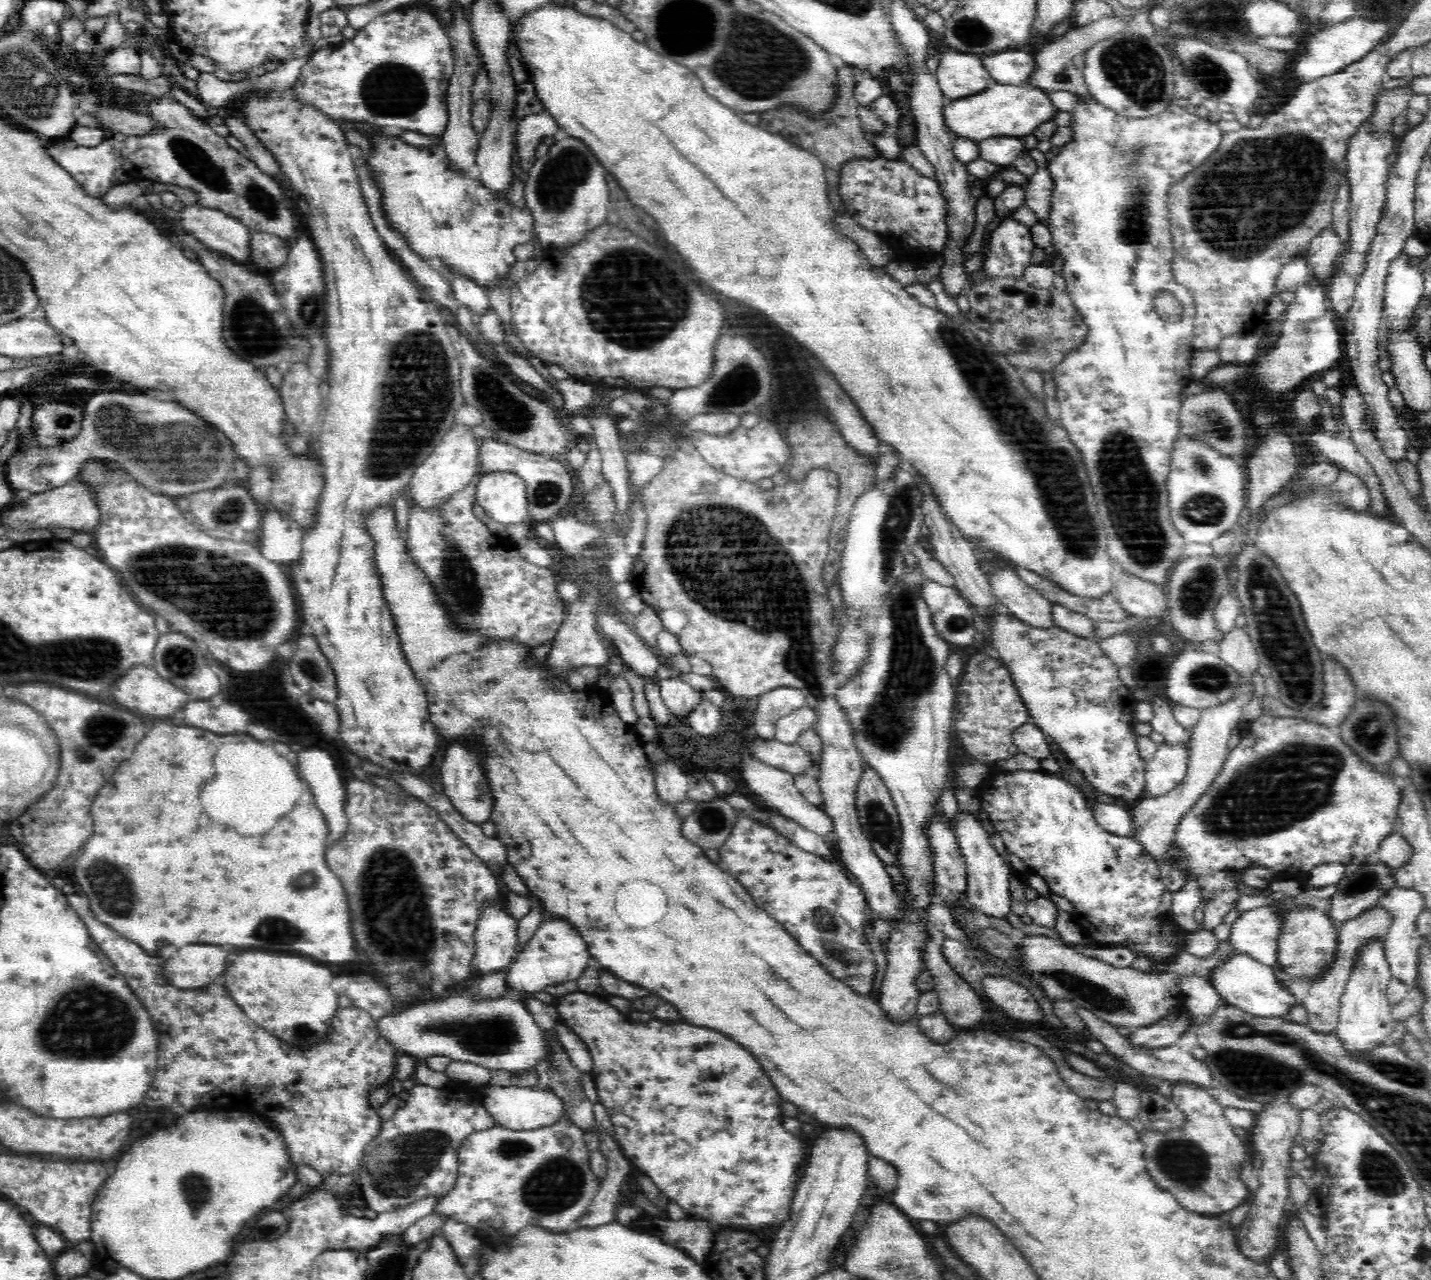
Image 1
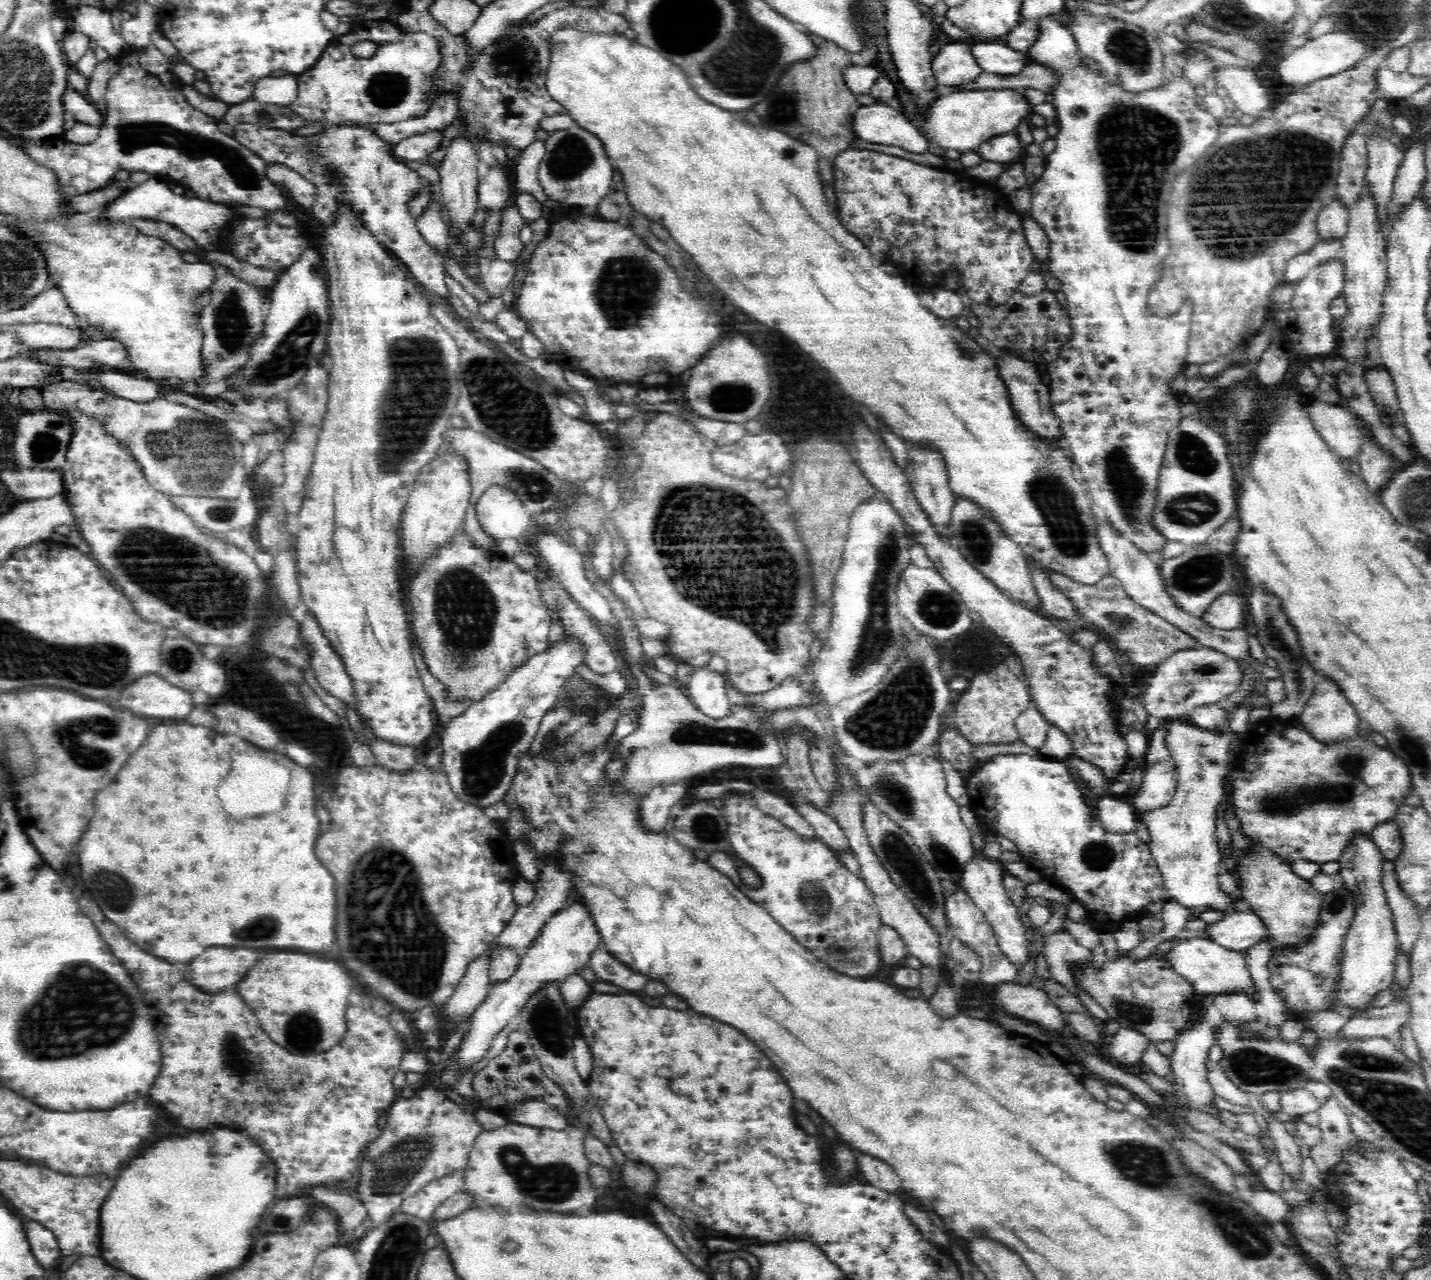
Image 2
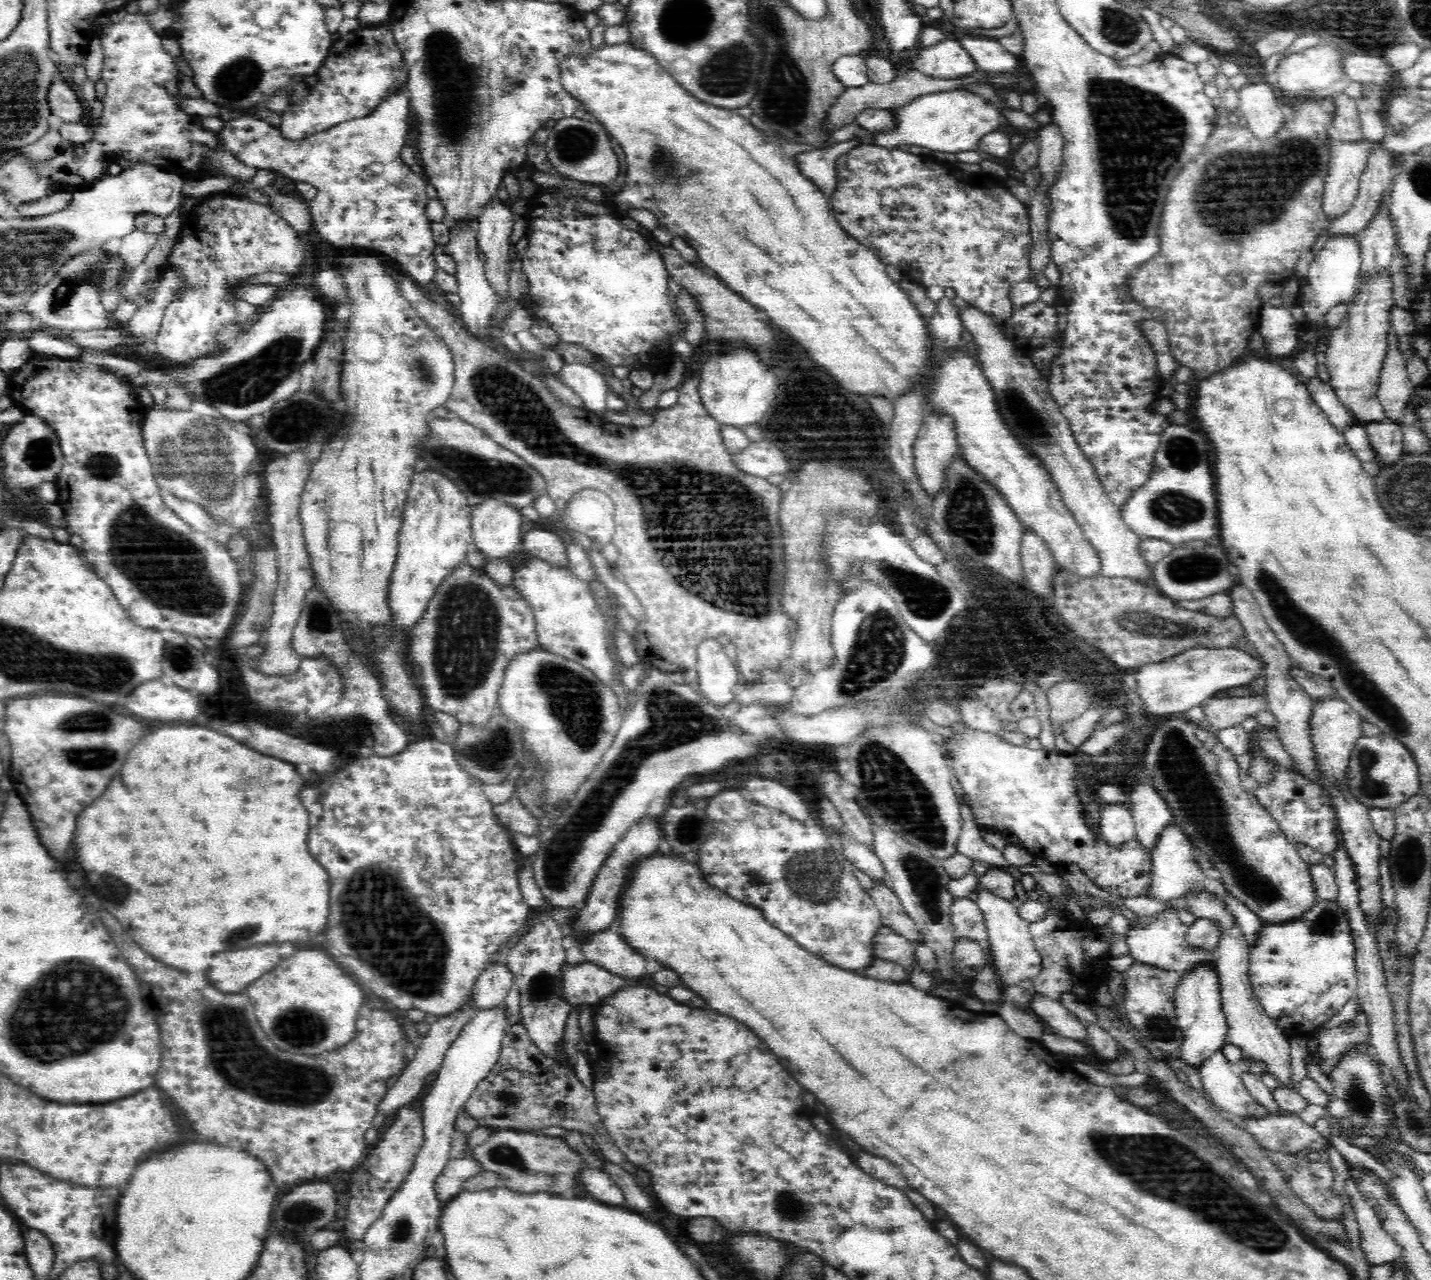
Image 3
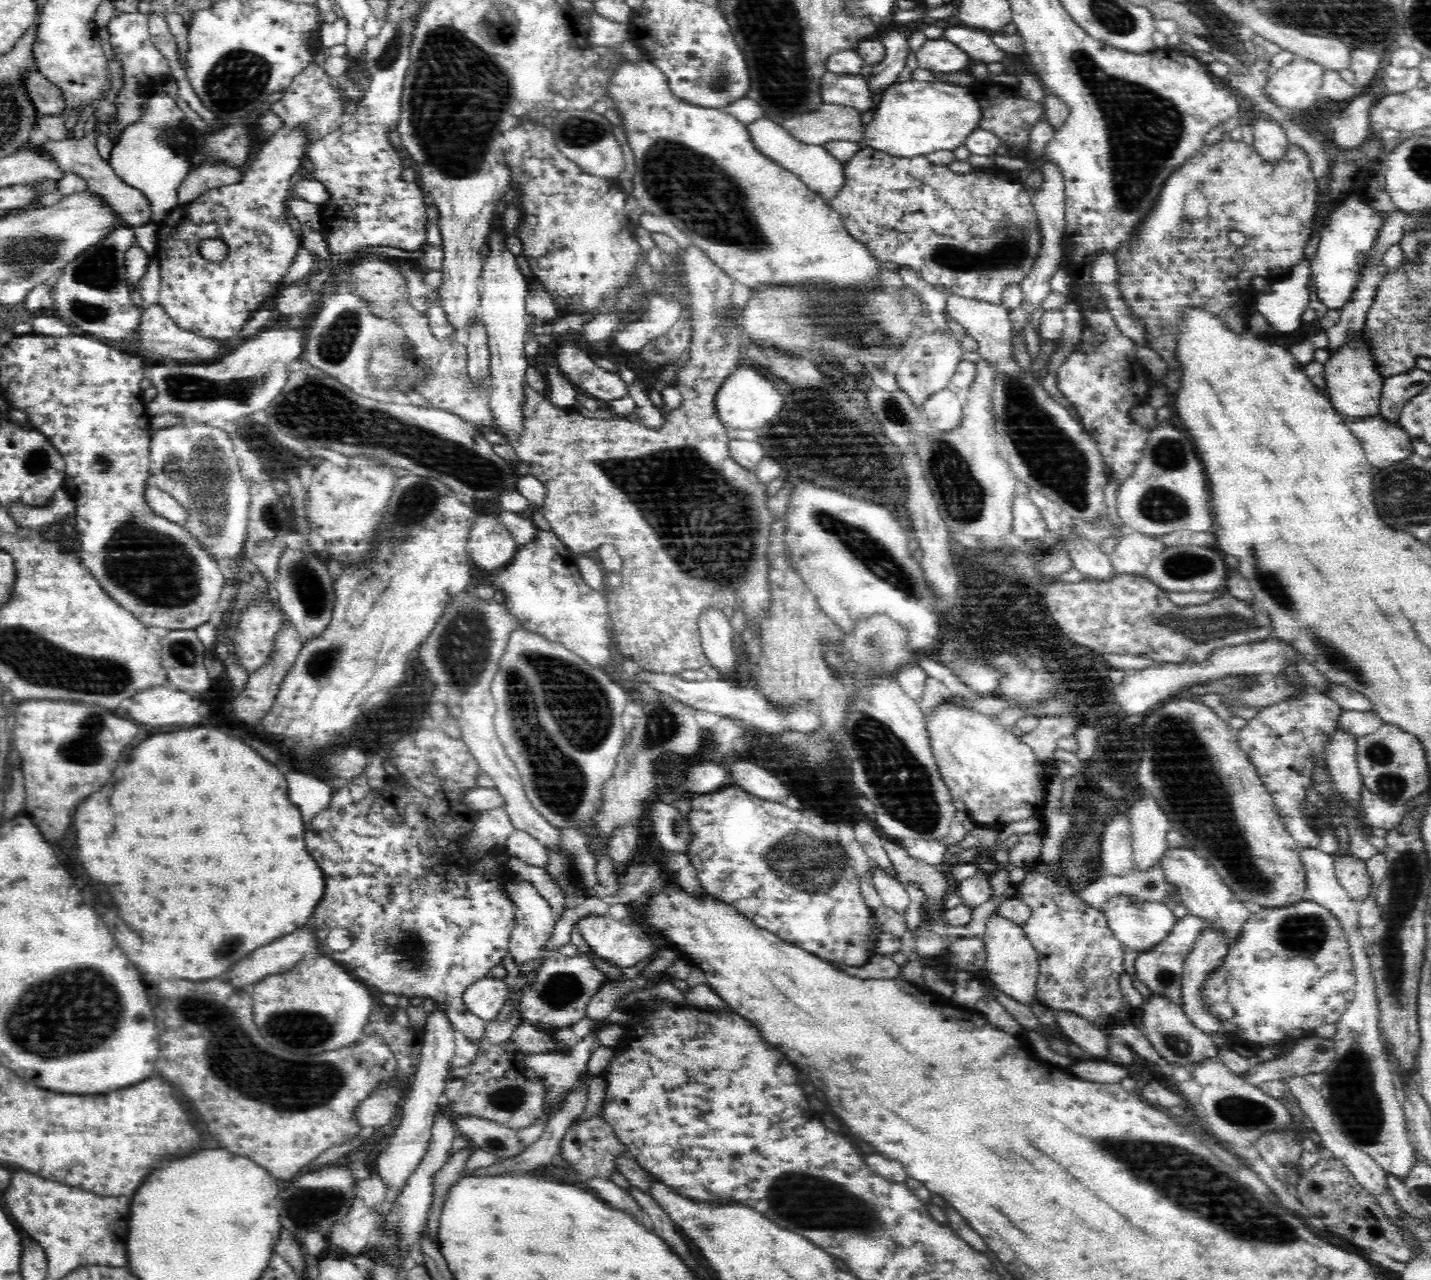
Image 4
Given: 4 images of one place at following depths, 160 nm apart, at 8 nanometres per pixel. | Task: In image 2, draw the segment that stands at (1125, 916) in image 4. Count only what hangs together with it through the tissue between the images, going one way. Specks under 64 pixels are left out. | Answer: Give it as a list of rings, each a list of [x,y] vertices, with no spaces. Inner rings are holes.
[[[1190,936],[1184,938],[1163,956],[1174,965],[1174,971],[1186,979],[1194,987],[1197,996],[1202,994],[1243,994],[1248,999],[1258,1003],[1261,999],[1255,981],[1248,969],[1246,956],[1242,951],[1229,949],[1216,944],[1205,937]]]

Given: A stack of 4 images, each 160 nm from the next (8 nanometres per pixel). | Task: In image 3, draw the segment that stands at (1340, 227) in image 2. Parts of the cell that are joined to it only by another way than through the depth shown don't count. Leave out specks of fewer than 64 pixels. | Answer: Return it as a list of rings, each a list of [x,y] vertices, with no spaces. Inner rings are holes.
[[[1331,140],[1330,164],[1325,180],[1322,207],[1327,218],[1336,218],[1353,206],[1359,192],[1359,181],[1370,154],[1372,141]]]

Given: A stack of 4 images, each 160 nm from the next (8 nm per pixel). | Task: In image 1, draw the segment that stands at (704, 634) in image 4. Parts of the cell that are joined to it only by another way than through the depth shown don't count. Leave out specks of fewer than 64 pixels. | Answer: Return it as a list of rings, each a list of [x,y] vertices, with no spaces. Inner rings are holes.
[[[703,699],[703,701],[684,718],[682,723],[688,727],[694,736],[706,740],[712,739],[714,734],[718,734],[720,719],[720,709],[708,699]]]

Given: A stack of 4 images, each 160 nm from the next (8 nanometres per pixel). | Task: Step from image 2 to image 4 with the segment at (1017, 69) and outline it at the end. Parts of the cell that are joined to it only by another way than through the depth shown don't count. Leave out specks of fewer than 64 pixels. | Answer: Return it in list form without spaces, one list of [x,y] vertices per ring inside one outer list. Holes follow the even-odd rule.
[[[950,26],[944,29],[945,40],[956,44],[964,52],[968,52],[972,58],[984,62],[1002,62],[1006,52],[992,43],[988,34],[976,30],[976,28],[960,28],[960,26]]]

